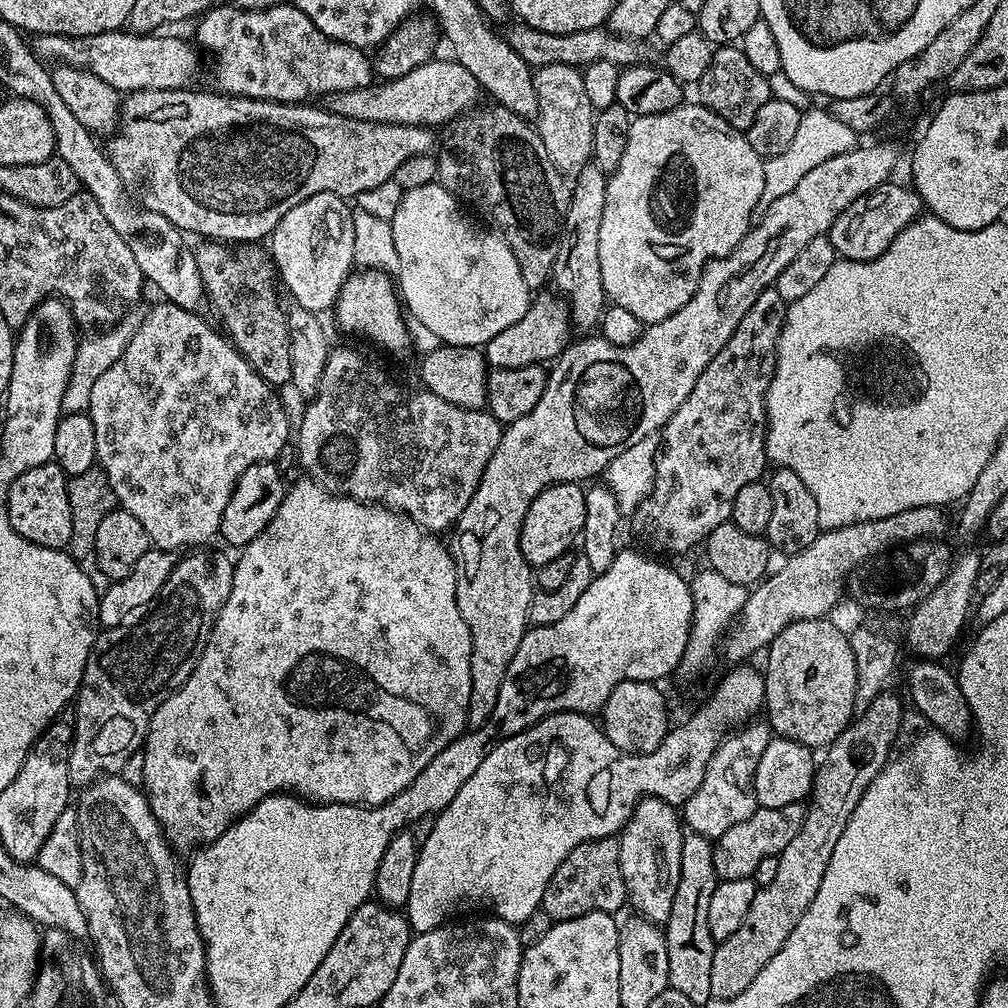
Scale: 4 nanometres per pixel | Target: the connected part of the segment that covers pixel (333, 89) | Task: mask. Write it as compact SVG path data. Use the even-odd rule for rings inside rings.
M228 2L228 4L221 3L219 6L209 8L207 12L199 17L198 23L200 25L196 28L195 43L201 49L212 55L212 60L216 63L216 73L213 74L212 80L216 83L214 86L217 93L226 96L245 96L251 100L279 100L281 102L304 102L309 98L308 96L322 96L327 97L329 94L354 90L355 88L362 88L371 85L374 80L374 73L372 70L371 59L361 49L354 48L349 44L343 44L340 40L331 40L326 34L322 34L322 30L318 30L318 26L314 26L314 22L310 22L310 18L306 18L306 14L302 14L302 10L298 10L290 2L277 2L274 6L263 8L262 10L246 10L245 8L236 7L235 3Z

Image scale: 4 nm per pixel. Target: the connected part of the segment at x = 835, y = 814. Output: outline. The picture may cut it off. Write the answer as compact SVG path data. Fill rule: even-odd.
M885 690L842 730L842 734L838 734L833 744L828 745L823 753L824 761L821 759L816 769L802 826L798 834L794 834L790 846L780 852L778 870L770 886L756 889L754 902L750 902L750 911L742 926L716 945L714 962L710 965L713 1000L729 1000L742 994L742 990L758 978L762 966L782 950L786 938L790 938L794 926L798 926L802 914L806 914L810 902L814 902L814 894L818 894L818 886L822 886L822 874L826 874L826 866L830 866L830 858L834 855L834 845L842 838L842 830L846 830L854 806L858 806L862 794L866 794L874 778L890 762L892 743L903 720L903 702L892 690Z

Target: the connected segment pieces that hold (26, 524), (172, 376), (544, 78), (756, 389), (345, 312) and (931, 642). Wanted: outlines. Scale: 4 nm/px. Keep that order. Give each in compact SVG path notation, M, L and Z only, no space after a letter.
M42 462L26 474L18 474L6 493L10 526L22 538L43 548L67 549L70 542L69 477L54 462Z
M159 302L144 316L141 324L135 325L132 337L123 354L94 382L94 390L90 390L90 402L86 414L94 422L94 442L96 443L96 458L99 467L103 468L106 478L110 478L110 486L116 495L117 505L123 511L134 514L138 522L146 530L149 541L155 547L165 548L173 554L182 550L196 550L207 542L211 536L215 537L220 531L222 514L226 510L226 502L230 502L230 494L234 494L234 486L242 474L255 464L275 461L279 452L290 444L288 439L288 416L284 413L284 404L276 397L277 389L267 384L257 372L241 356L235 345L227 335L221 334L215 327L204 321L203 315L182 310L182 306L174 306L167 302Z
M551 64L535 69L532 81L540 103L538 131L550 154L550 162L559 172L575 174L592 159L594 142L594 109L586 98L586 86L582 86L583 71L562 64Z
M773 286L758 294L754 306L738 322L738 330L730 334L730 342L710 358L706 370L698 374L694 390L678 406L678 410L664 424L658 436L658 451L652 470L652 493L631 513L632 528L652 548L660 552L688 552L707 540L714 526L729 523L738 490L747 484L755 484L765 475L764 439L768 433L766 394L776 369L776 347L789 301L778 294Z
M375 268L353 271L338 294L335 312L337 326L352 336L361 336L388 352L404 352L413 347L410 324L406 319L397 285L389 273Z
M957 551L952 558L949 572L942 582L934 587L934 590L922 599L920 605L910 612L908 620L908 644L917 653L917 657L926 660L939 661L951 650L964 623L968 620L968 607L974 604L974 589L978 578L978 566L980 565L980 552Z

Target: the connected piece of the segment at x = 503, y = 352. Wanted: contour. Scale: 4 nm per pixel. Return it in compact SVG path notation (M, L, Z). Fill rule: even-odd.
M551 295L540 296L537 300L535 297L529 303L526 314L522 314L522 318L514 322L514 326L508 326L506 330L502 330L502 334L490 338L490 342L483 345L482 351L489 369L521 368L531 364L544 366L555 361L568 347L570 343L568 331L573 331L574 328L570 309L559 295Z

